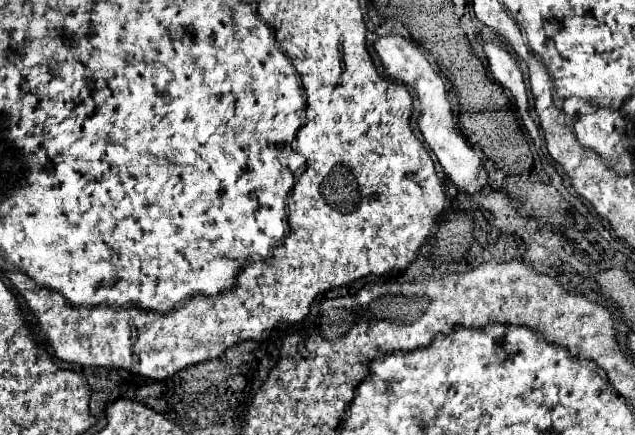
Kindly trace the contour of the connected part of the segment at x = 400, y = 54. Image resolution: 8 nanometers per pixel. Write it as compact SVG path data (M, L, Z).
M367 16L365 23L367 26L366 44L368 51L376 51L379 57L373 58L370 54L379 75L389 81L407 85L413 99L412 111L416 109L419 113L417 125L419 125L419 131L421 131L422 140L420 141L423 141L423 146L429 153L433 151L437 155L444 174L459 187L459 191L465 191L465 193L481 191L487 185L487 171L483 169L483 161L477 157L477 153L471 149L471 145L465 141L465 137L457 129L457 121L451 113L451 105L449 105L449 99L445 95L447 91L445 91L441 71L435 65L429 63L425 53L419 51L421 47L417 47L413 41L407 41L399 35L387 35L387 37L377 39L375 26Z

